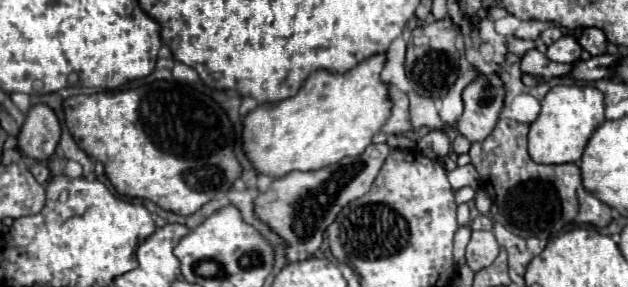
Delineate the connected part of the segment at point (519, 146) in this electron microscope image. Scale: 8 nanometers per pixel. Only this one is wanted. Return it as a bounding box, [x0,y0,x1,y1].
[470,118,610,240]

